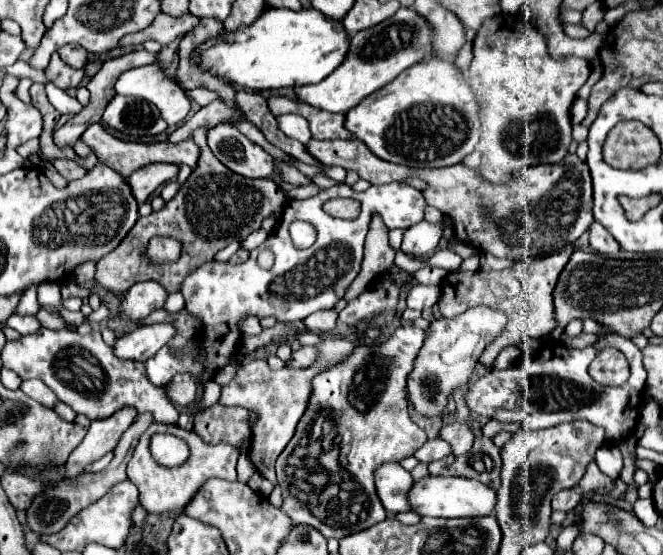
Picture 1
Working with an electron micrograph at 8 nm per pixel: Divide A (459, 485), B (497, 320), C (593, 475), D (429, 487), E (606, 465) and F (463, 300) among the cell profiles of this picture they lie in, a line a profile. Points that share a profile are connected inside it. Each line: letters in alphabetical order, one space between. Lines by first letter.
A D
B
C
E
F

